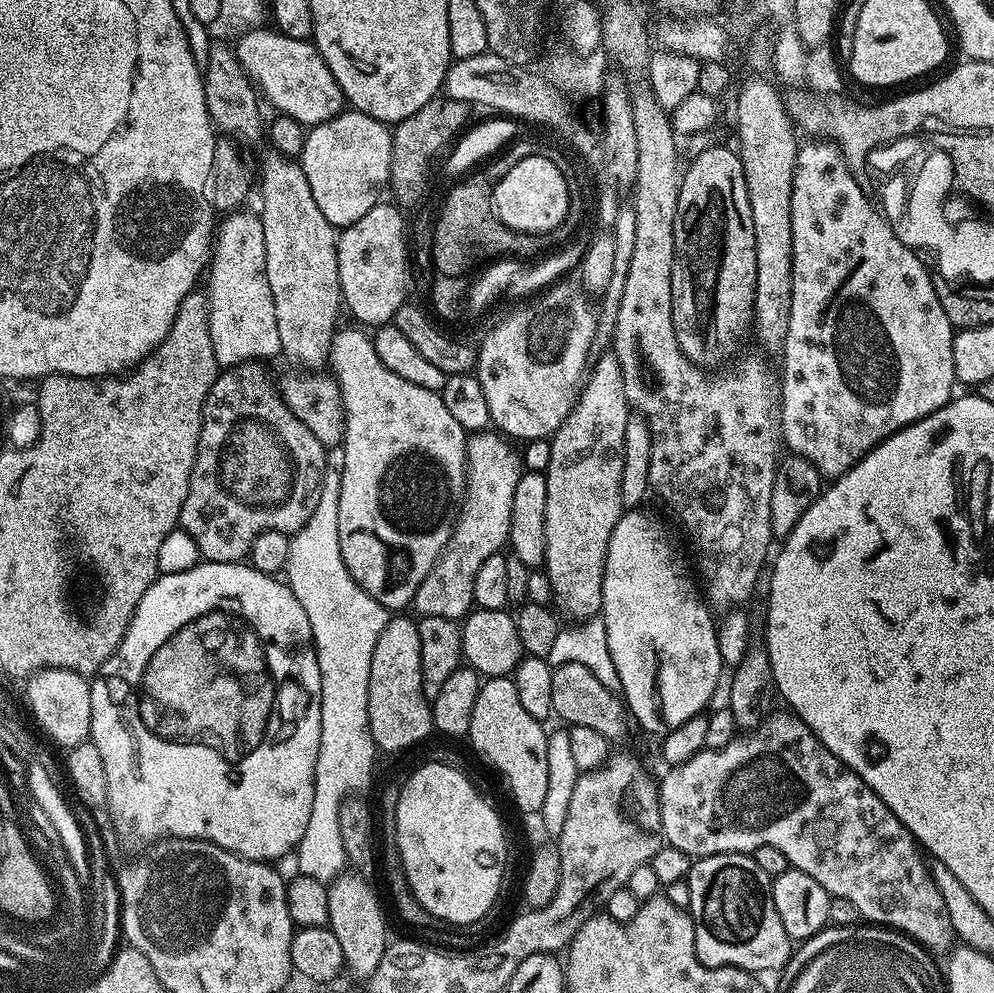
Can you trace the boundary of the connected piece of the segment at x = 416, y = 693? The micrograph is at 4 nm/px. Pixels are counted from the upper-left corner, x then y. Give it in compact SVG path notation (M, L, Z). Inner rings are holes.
M396 614L378 635L374 658L370 660L368 725L377 749L400 752L433 735L432 706L422 690L422 658L418 642L418 623L411 615Z

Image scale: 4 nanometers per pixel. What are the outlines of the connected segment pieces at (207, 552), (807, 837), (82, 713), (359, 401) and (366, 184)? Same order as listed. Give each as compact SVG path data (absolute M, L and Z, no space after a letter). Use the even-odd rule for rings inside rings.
M254 366L229 367L217 375L214 386L204 403L204 421L200 431L200 441L196 447L196 462L190 480L190 490L180 511L179 527L194 538L201 557L214 564L234 564L243 561L251 553L254 538L258 538L258 534L262 534L266 530L278 530L289 534L301 532L306 526L310 514L314 514L314 506L318 506L320 483L323 482L326 471L326 465L324 465L325 444L318 442L318 438L314 438L314 434L310 434L310 430L306 430L306 426L302 426L302 422L298 422L298 418L294 418L294 414L284 405L284 399L274 387L273 381L271 384L264 377L263 370L252 367Z
M773 711L755 731L739 735L725 748L699 752L690 762L667 769L664 781L658 784L659 829L667 847L699 858L723 852L750 854L758 846L775 846L786 854L791 867L810 874L829 896L854 902L865 921L899 930L928 950L947 953L954 942L950 914L946 914L946 904L928 873L915 836L856 771L826 750L796 715L783 711Z
M44 668L41 672L35 672L27 683L26 703L30 709L31 719L35 721L44 736L46 734L54 743L61 744L64 750L70 750L74 746L85 743L92 730L91 689L91 683L85 677L70 670Z
M341 327L336 337L332 340L332 348L328 351L328 360L337 386L342 394L344 403L344 468L339 469L340 493L338 494L338 542L342 550L342 558L350 570L352 576L380 605L389 610L404 610L409 607L426 574L436 565L436 560L444 553L444 547L448 545L448 539L452 536L452 530L456 527L457 519L464 502L466 481L468 478L468 436L464 428L458 426L457 420L452 417L450 410L446 410L446 402L439 392L431 392L422 386L414 386L414 382L406 382L406 378L398 378L394 370L386 370L378 358L377 351L372 345L372 337L363 327Z
M342 110L338 115L330 118L326 122L311 125L307 129L307 134L306 146L302 150L302 154L298 157L298 163L304 167L306 182L310 182L310 194L314 194L314 202L318 202L318 210L322 210L322 214L326 214L326 222L330 222L333 228L337 230L349 228L351 224L358 222L358 218L362 218L362 214L366 214L366 210L370 210L375 204L381 203L383 196L380 195L386 192L386 189L389 187L390 177L392 175L392 133L389 125L355 110Z

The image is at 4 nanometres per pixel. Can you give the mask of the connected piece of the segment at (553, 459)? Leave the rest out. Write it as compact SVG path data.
M611 350L598 356L575 408L547 445L546 554L542 568L548 574L555 607L576 622L601 615L610 536L625 511L622 466L630 409L618 358Z

